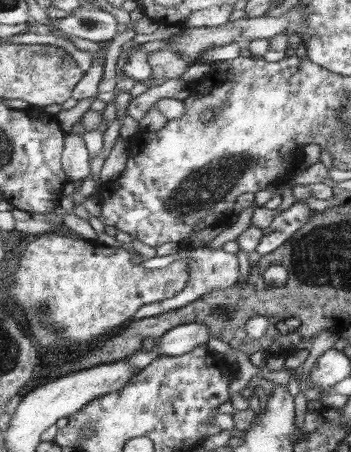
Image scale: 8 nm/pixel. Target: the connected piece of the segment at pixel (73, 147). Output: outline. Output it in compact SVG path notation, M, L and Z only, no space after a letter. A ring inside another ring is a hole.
M69 132L63 149L63 167L67 170L68 181L80 181L88 177L92 160L84 139Z

